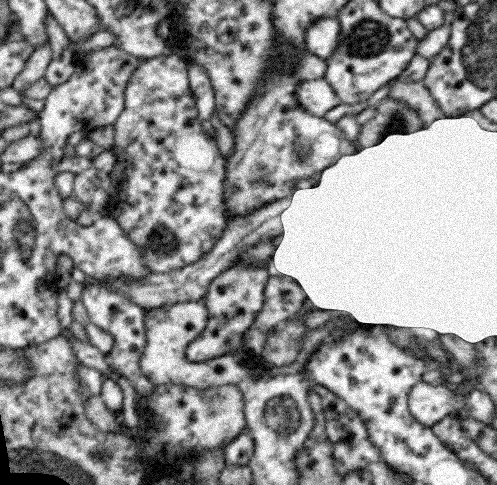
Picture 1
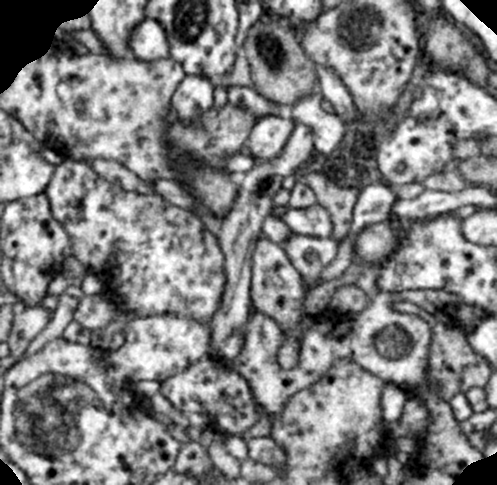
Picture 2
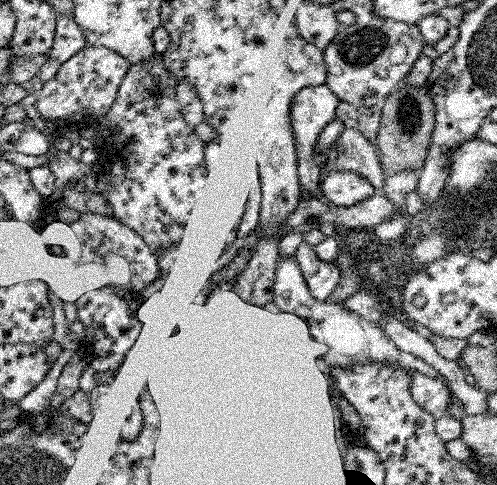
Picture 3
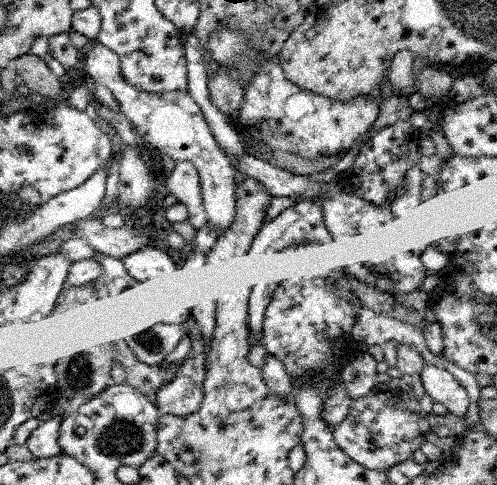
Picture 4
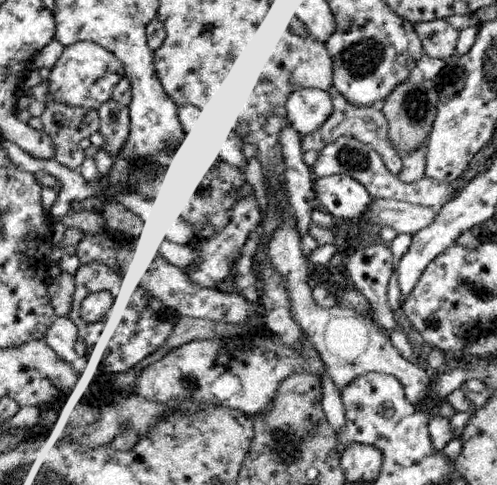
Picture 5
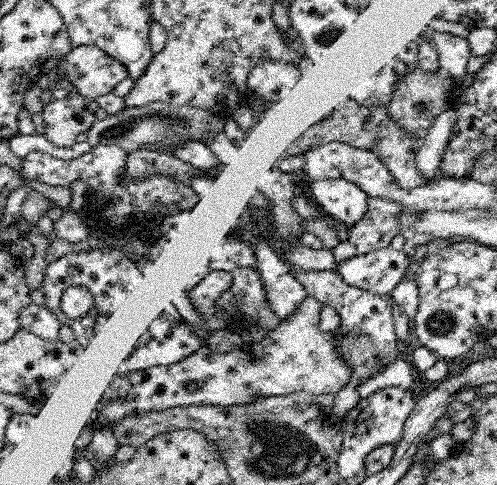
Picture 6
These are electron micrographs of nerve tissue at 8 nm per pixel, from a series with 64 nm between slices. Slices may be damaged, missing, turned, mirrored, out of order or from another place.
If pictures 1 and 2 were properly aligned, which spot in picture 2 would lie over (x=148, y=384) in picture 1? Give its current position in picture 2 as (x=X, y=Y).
(x=276, y=414)

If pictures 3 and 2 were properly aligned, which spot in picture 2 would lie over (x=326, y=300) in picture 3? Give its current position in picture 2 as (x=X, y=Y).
(x=338, y=231)

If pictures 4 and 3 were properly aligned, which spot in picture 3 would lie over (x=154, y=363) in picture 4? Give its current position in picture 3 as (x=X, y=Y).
(x=342, y=132)

